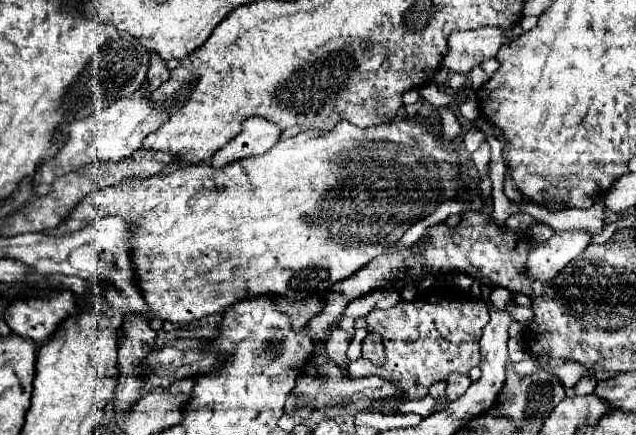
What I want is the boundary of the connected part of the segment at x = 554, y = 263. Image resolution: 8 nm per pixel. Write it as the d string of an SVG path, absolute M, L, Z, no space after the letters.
M560 232L546 242L530 242L526 274L532 280L554 280L590 244L586 232Z

